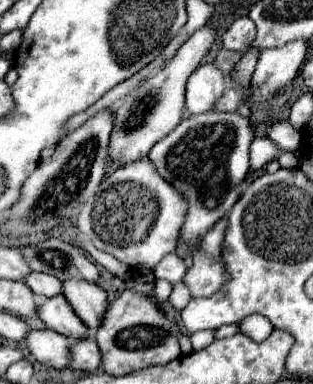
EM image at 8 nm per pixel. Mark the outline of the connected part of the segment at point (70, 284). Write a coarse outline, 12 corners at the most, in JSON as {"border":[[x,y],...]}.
{"border":[[72,278],[62,294],[94,336],[106,310],[106,292]]}

